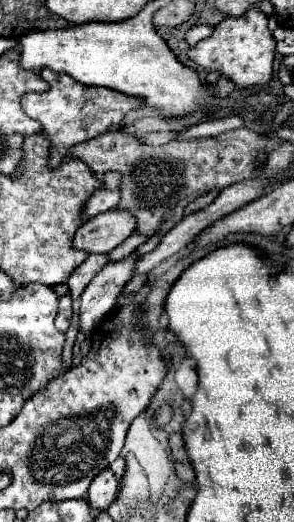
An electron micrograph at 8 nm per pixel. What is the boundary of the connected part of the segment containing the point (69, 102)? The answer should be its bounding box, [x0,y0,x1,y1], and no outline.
[21,69,141,169]

